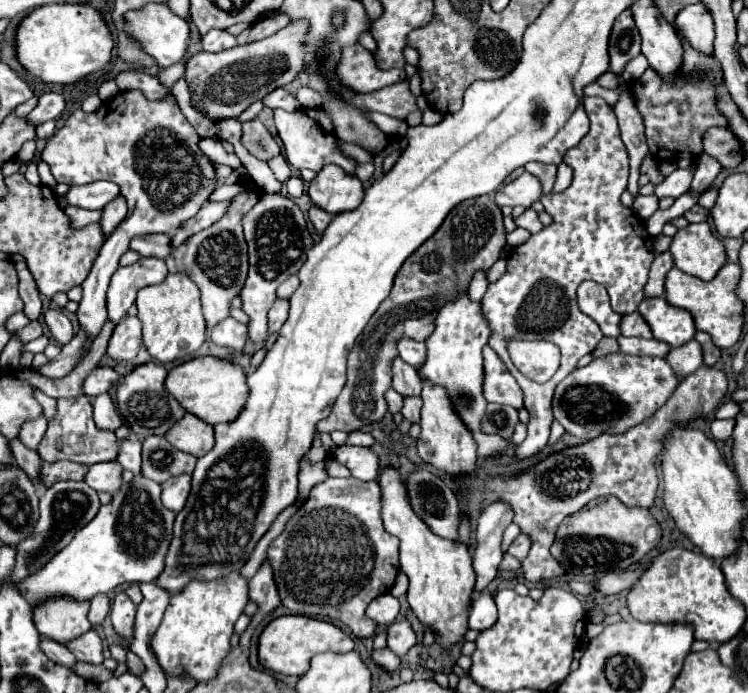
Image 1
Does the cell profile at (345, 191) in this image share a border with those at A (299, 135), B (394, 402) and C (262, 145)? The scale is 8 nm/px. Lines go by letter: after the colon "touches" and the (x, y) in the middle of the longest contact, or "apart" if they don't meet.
A: touches (337, 166)
B: apart
C: apart

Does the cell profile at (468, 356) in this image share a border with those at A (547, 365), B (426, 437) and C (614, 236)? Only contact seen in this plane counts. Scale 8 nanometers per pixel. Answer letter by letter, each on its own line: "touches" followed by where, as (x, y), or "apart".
A: apart
B: touches (456, 411)
C: touches (487, 322)

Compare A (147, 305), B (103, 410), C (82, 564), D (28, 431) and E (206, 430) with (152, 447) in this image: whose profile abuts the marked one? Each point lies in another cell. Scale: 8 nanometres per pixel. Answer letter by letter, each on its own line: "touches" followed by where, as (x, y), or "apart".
A: apart
B: apart
C: touches (151, 478)
D: apart
E: touches (179, 448)

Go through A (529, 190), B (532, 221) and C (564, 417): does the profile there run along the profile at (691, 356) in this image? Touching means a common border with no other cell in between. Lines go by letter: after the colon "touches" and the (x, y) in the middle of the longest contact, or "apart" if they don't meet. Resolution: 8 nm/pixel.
A: apart
B: apart
C: touches (671, 366)

